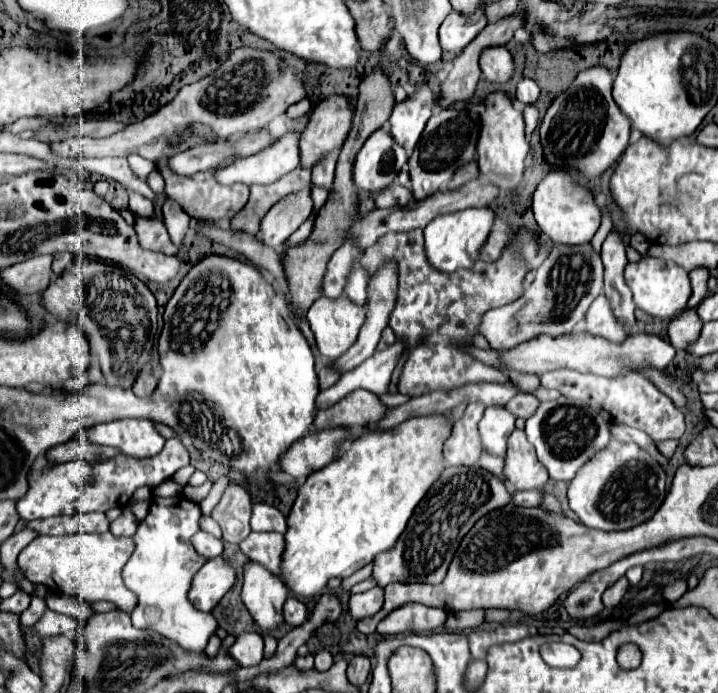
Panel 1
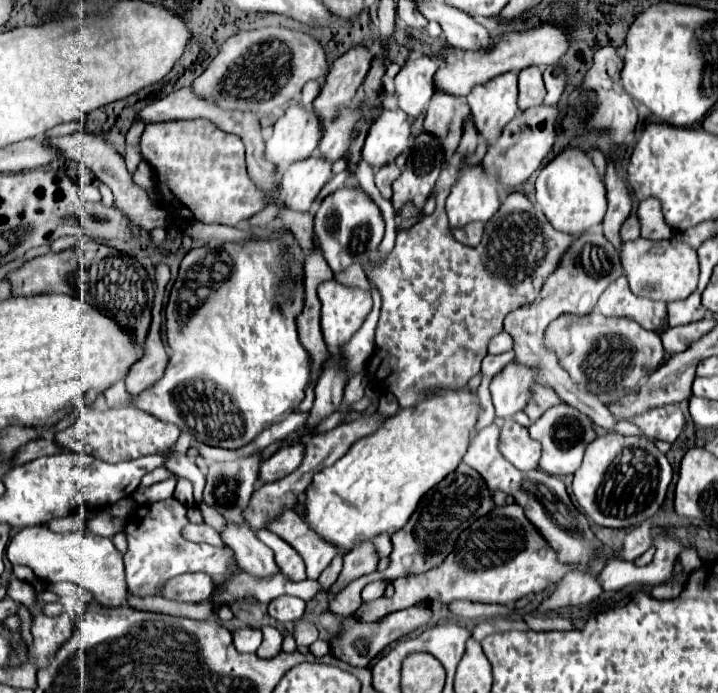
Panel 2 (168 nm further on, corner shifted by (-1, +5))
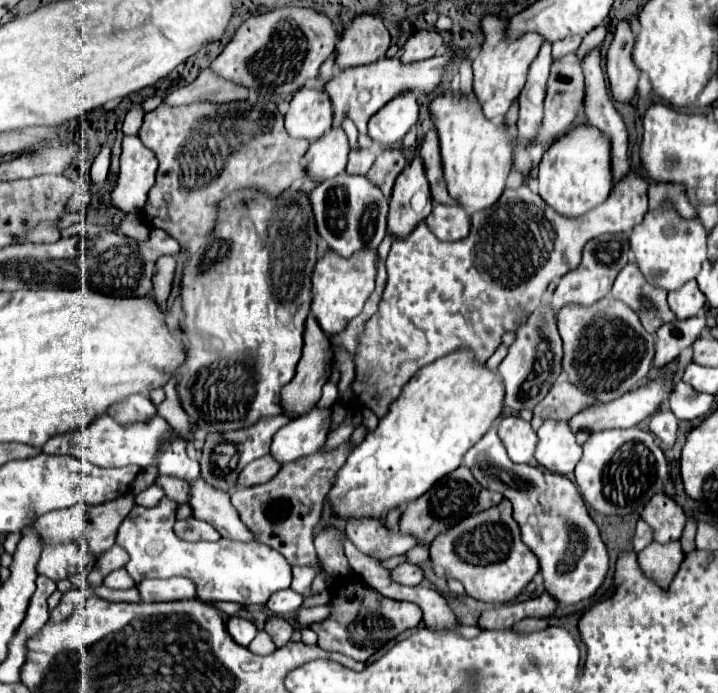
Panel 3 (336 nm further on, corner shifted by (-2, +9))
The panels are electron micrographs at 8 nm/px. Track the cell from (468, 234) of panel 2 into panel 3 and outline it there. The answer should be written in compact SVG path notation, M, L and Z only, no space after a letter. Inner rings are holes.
M435 205L427 225L439 241L459 241L469 235L469 215L461 207Z

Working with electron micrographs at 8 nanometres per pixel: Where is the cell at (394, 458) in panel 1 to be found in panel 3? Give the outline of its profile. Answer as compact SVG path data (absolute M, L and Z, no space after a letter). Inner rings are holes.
M469 349L453 351L419 369L403 387L401 395L391 403L389 413L379 419L377 429L367 433L363 443L351 451L347 463L337 473L333 489L327 495L333 509L341 515L381 517L389 509L407 505L407 501L417 499L429 491L437 479L449 475L461 465L467 449L471 449L503 413L503 395L505 387L501 383L501 377L495 371L487 369L483 363L479 365L473 351Z

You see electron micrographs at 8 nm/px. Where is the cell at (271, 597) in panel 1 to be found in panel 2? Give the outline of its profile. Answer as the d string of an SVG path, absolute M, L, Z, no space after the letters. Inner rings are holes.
M232 525L222 531L224 543L234 551L236 563L242 571L254 575L254 577L272 577L278 571L278 565L274 561L272 549L264 547L260 539L256 539L254 531L248 525Z

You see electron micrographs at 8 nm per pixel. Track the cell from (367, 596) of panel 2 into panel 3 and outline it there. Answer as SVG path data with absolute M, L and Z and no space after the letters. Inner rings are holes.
M403 563L391 571L391 577L403 585L419 585L423 581L423 571L413 563Z

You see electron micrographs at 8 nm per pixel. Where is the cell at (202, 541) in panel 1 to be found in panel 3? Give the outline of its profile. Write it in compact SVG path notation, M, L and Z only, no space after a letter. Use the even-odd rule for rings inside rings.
M187 517L175 523L175 535L183 541L217 541L221 535L209 523L195 517Z

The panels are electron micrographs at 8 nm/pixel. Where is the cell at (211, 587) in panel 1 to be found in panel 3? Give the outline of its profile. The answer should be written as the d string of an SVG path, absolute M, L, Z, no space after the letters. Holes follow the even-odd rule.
M169 577L169 579L145 579L137 583L137 591L143 603L151 601L181 601L193 599L195 587L187 577Z

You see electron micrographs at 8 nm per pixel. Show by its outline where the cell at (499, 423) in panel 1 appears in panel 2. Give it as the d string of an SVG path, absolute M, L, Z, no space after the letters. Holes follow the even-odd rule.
M512 361L504 367L502 373L498 373L492 379L490 393L496 407L496 421L502 423L506 419L512 419L516 411L522 411L528 397L530 387L534 385L534 373L532 369L520 365L518 361Z

